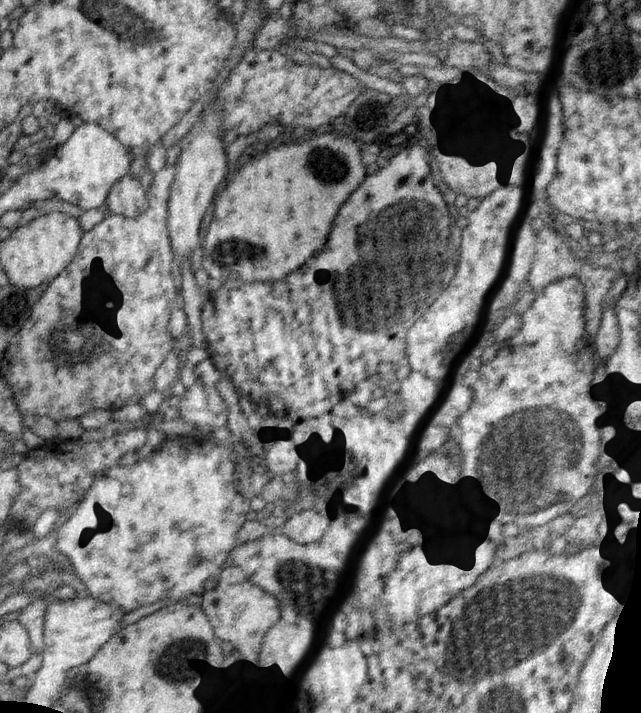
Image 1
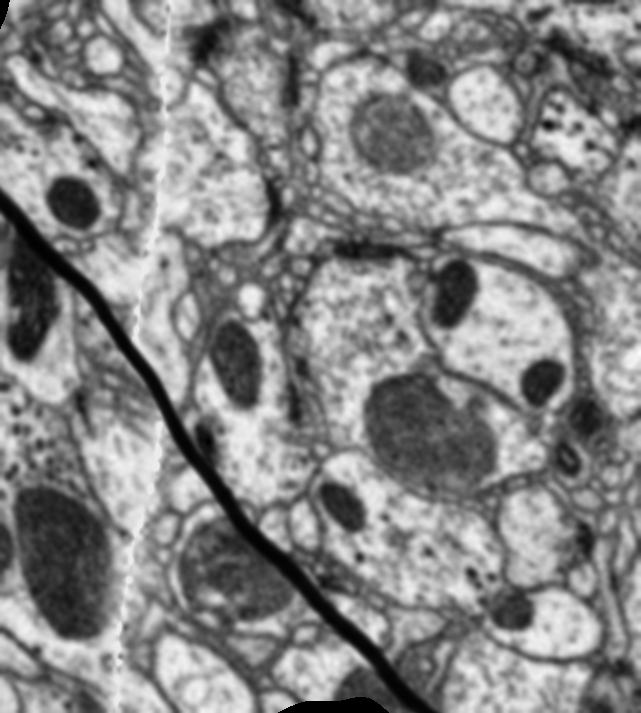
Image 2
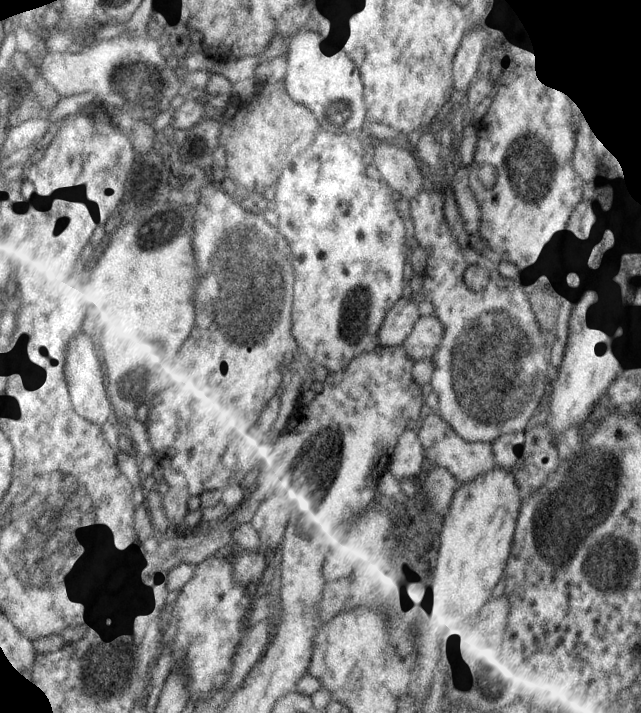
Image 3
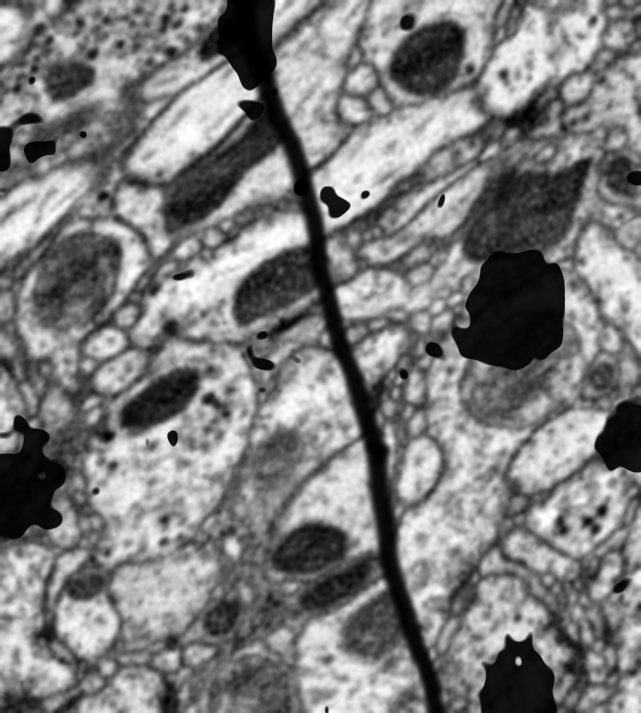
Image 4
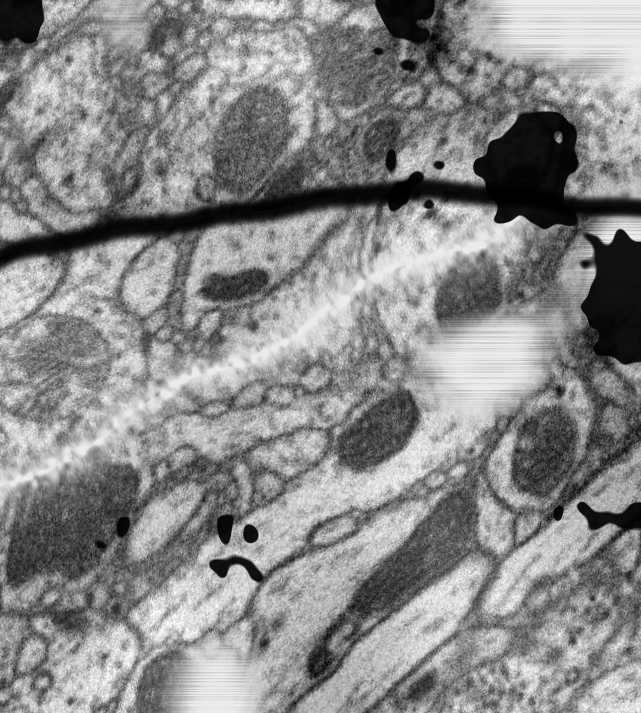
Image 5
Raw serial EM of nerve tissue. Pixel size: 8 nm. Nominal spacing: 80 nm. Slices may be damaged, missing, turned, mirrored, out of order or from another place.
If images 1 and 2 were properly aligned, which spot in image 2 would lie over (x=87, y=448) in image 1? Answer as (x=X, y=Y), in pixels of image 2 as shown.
(x=286, y=125)

